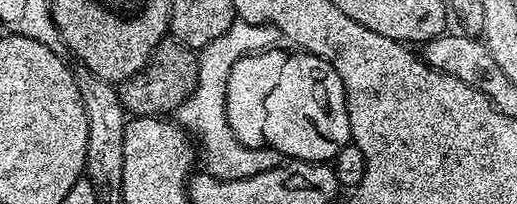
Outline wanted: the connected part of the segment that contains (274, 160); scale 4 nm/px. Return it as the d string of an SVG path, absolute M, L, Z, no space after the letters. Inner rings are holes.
M235 22L220 38L216 38L207 48L197 53L198 81L194 93L178 108L177 123L186 129L187 133L200 145L200 160L204 163L205 171L217 180L239 180L248 178L252 174L260 174L269 168L275 168L283 163L282 157L275 148L263 146L249 148L244 146L232 134L232 126L228 126L226 113L226 87L228 74L232 66L241 56L249 56L252 52L264 52L273 48L283 39L280 29L268 24L244 24ZM202 143L202 148L201 144Z

